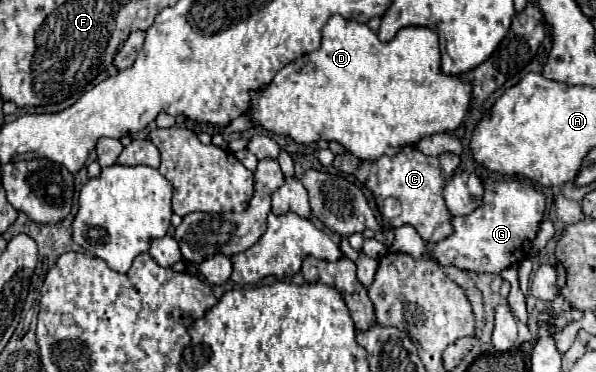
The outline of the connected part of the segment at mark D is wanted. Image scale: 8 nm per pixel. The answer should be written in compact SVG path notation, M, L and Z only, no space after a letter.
M332 16L326 22L326 26L322 28L322 46L320 46L320 50L304 54L296 62L290 62L288 66L284 66L274 76L274 80L264 88L264 92L258 92L258 94L252 92L252 110L250 110L250 114L252 114L252 120L258 126L262 126L262 128L266 128L266 130L270 130L274 134L290 136L294 142L310 144L310 142L318 142L318 138L336 140L348 152L352 152L356 158L360 158L360 160L376 160L382 154L386 154L386 156L398 154L400 148L410 146L410 144L418 144L426 136L454 132L456 128L464 126L464 122L468 120L470 104L472 104L472 90L468 90L468 82L464 82L460 76L450 76L450 74L442 72L442 66L440 66L440 48L438 48L438 34L434 30L428 30L426 26L408 26L408 28L398 30L398 34L390 42L380 42L378 36L376 36L376 32L372 32L366 24L360 24L356 20L346 20L342 16Z

